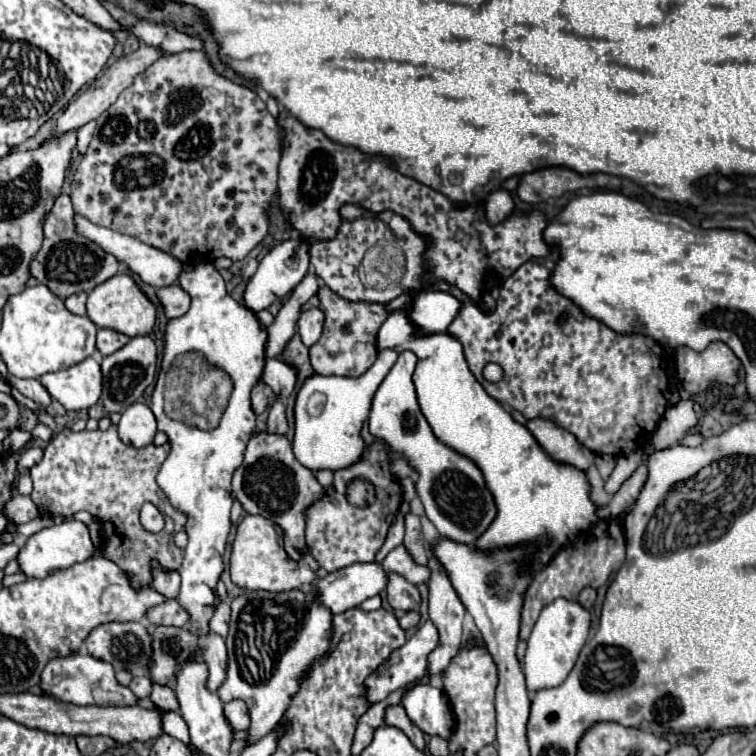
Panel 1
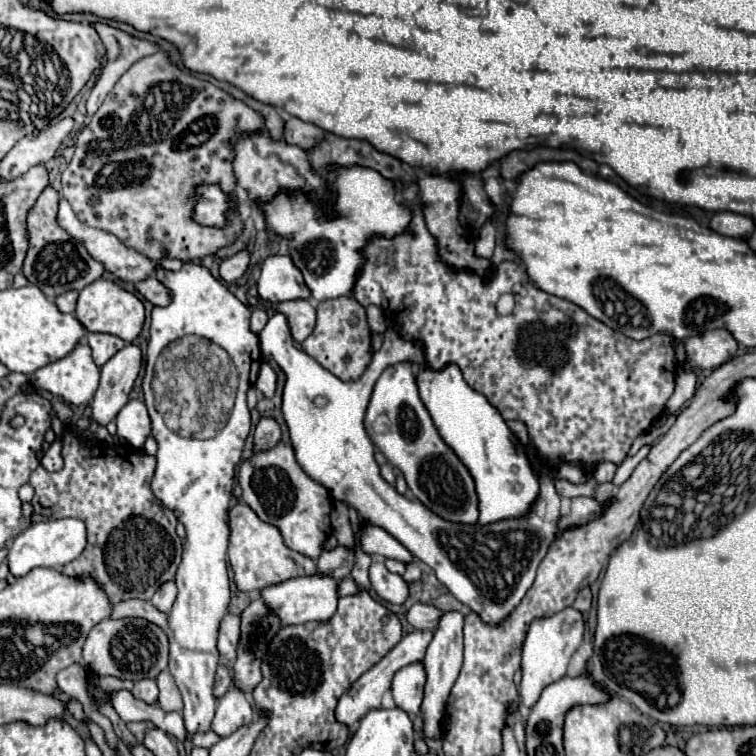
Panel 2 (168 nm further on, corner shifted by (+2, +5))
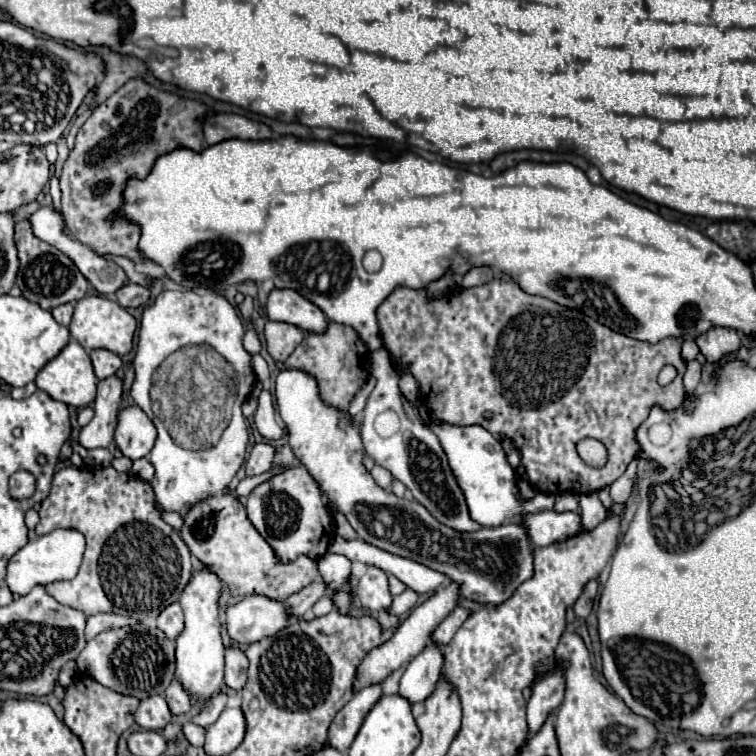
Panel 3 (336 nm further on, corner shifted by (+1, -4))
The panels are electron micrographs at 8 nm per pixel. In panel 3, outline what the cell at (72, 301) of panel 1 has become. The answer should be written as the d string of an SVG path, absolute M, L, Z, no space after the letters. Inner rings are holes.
M62 304L62 306L56 306L56 308L52 310L54 320L56 320L58 324L62 324L62 326L68 326L68 324L70 324L72 314L74 314L74 304Z

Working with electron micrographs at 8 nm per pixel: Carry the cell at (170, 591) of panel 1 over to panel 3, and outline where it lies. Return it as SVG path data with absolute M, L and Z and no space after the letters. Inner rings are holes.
M178 602L166 606L166 610L160 612L158 616L158 628L170 638L176 640L176 636L182 632L184 628L184 616L182 616L182 608Z

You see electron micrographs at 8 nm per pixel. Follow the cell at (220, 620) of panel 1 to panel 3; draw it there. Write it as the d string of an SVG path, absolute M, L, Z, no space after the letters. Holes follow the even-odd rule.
M228 646L224 682L234 690L242 690L242 686L246 684L246 674L248 674L248 662L244 650L240 650L238 646Z

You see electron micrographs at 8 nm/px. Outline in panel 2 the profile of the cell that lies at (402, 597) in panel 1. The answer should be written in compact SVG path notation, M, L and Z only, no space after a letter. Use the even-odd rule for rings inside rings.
M373 561L369 567L369 581L375 593L387 603L403 603L409 595L409 587L401 575L387 571L383 561Z

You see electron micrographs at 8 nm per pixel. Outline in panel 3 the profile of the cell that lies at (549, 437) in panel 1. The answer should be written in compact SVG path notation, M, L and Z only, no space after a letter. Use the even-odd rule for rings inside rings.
M564 492L564 494L558 494L558 496L556 496L556 502L554 502L554 510L556 510L556 512L576 510L576 508L578 508L578 496L576 496L576 494Z

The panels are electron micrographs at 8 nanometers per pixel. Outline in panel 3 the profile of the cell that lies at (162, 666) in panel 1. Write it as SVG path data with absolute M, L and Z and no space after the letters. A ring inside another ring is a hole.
M218 694L218 696L214 696L214 698L210 698L208 702L206 702L206 706L202 708L202 712L192 720L192 722L196 722L196 724L200 724L200 726L204 726L204 728L208 728L210 724L214 724L216 720L218 720L218 716L222 714L222 710L226 708L226 694Z

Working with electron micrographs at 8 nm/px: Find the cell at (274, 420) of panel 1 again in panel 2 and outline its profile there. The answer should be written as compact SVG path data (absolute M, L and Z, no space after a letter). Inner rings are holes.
M263 417L259 421L259 425L255 427L255 441L253 441L255 453L267 451L267 449L275 447L279 441L281 441L281 429L279 429L277 421L271 417Z

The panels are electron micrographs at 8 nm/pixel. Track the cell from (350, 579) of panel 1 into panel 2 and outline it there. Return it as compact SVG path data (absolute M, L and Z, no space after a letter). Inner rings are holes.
M297 577L283 581L279 585L271 585L259 591L259 599L267 605L267 609L279 617L281 625L297 625L307 621L327 621L337 609L337 581L331 577Z

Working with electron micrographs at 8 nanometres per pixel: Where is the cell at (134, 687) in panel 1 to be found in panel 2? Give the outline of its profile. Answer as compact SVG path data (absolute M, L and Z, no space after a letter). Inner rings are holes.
M141 679L141 681L135 683L131 693L133 693L133 697L145 701L147 705L153 705L153 703L157 703L159 689L157 689L157 683L153 679Z

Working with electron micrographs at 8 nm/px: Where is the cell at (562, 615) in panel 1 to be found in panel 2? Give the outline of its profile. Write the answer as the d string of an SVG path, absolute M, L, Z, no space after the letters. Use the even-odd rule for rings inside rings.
M573 607L563 609L561 613L557 613L557 615L549 617L549 619L533 621L533 625L531 625L531 629L527 633L527 639L523 643L523 661L521 661L523 681L521 681L521 687L519 687L521 703L527 709L531 709L539 701L539 695L547 685L551 685L551 683L565 677L569 659L583 641L583 629L585 629L583 617Z

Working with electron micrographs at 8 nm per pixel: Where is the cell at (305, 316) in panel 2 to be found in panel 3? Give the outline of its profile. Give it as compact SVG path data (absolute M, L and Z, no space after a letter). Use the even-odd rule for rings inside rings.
M266 322L266 344L268 344L268 352L274 360L284 362L298 346L298 342L302 342L304 338L304 330L298 330L298 326L294 324L286 324L286 322Z

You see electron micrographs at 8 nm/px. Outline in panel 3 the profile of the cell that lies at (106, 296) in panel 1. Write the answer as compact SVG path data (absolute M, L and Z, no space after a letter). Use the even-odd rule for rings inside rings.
M94 294L94 296L84 296L82 300L76 302L74 318L68 328L70 328L70 334L80 342L80 346L86 352L96 350L96 348L106 348L106 350L112 350L112 352L124 356L132 350L132 340L134 340L138 322L126 308L118 306L118 302L112 302L104 296Z

